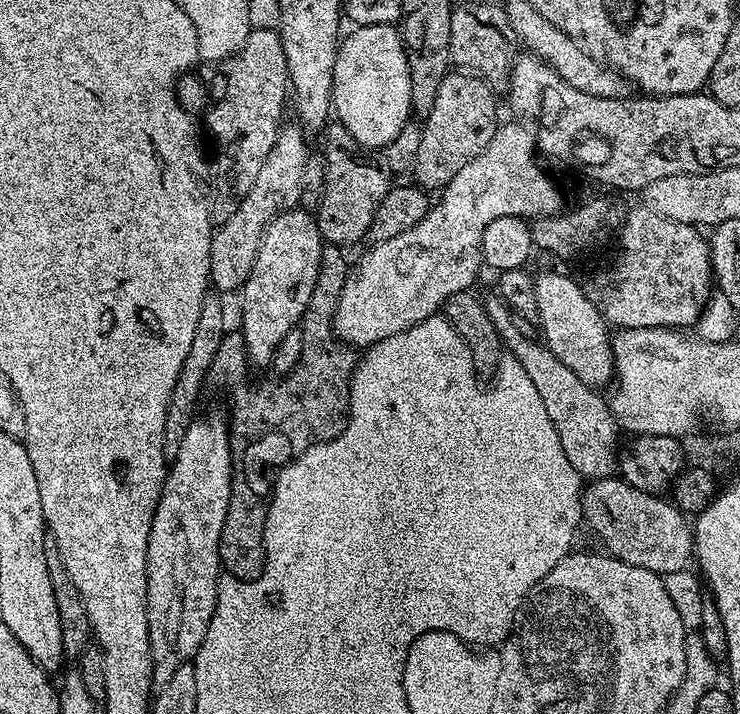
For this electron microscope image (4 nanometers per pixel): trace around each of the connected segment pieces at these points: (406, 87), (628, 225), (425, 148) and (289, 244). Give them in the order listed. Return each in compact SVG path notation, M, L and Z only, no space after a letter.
M393 25L353 27L336 49L332 75L335 119L364 148L383 150L409 123L412 111L410 70L401 33Z
M647 206L627 209L623 224L618 229L620 253L609 268L596 272L592 281L586 284L588 297L596 303L600 315L609 325L621 328L671 328L682 330L686 324L695 325L704 306L714 292L712 274L712 249L699 227L695 224L674 222L665 216L659 216Z
M452 70L442 78L442 86L438 86L438 94L434 98L434 110L423 117L418 142L416 161L412 163L411 175L416 175L415 183L425 190L443 190L448 183L466 166L466 162L473 160L486 146L490 146L490 138L494 138L498 127L496 120L496 96L493 85L485 82L483 78L467 70Z
M299 206L289 212L275 216L264 229L264 237L258 246L258 254L254 258L254 266L250 270L240 296L240 328L244 338L244 352L248 356L249 365L267 369L272 363L278 344L286 334L297 330L300 319L304 317L306 302L310 302L310 294L314 294L314 286L320 269L320 259L326 245L320 238L320 228L316 225L315 215Z

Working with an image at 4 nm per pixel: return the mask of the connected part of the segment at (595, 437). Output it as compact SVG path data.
M491 295L484 300L487 314L507 353L521 362L526 374L530 374L530 382L534 382L542 403L546 405L546 414L550 414L550 422L554 422L554 430L558 430L558 438L562 442L562 450L566 450L566 458L570 458L570 466L574 466L576 473L585 481L609 479L618 468L622 429L613 418L605 397L600 397L597 389L582 382L570 366L558 362L547 344L531 336L523 336L511 308L499 295Z

